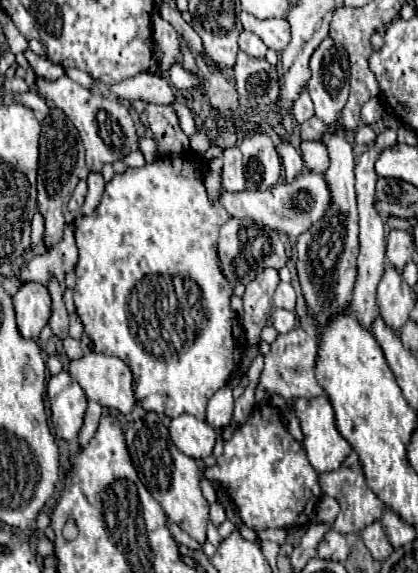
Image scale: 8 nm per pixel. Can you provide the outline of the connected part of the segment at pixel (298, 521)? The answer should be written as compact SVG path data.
M264 405L258 407L248 419L246 423L242 423L238 427L238 431L234 431L232 441L224 443L224 451L222 455L216 459L214 467L204 467L204 477L212 483L220 483L228 495L232 497L234 505L240 511L242 521L252 527L252 529L292 529L292 527L306 527L314 515L318 497L322 495L320 483L318 483L318 473L314 471L314 467L310 465L310 461L306 459L306 453L302 449L302 444L296 441L288 429L284 427L278 409L274 409L272 405Z

